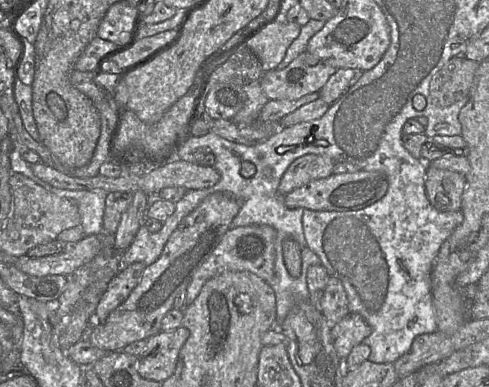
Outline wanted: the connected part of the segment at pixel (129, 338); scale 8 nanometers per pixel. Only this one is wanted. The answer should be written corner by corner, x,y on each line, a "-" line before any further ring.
217,192
206,197
190,214
182,219
169,237
159,259
147,266
138,285
129,297
114,309
106,321
97,326
88,325
81,340
111,351
123,349
139,340
146,340
161,332
162,319
173,309
176,297
190,284
194,274
210,257
241,208
238,200

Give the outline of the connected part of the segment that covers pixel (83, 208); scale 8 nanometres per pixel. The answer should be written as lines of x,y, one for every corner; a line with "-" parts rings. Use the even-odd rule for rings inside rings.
51,186
51,190
43,187
47,191
60,196
67,198
73,201
80,214
81,227
83,228
84,234
86,235
100,235
102,234
103,229
103,216
105,210
105,201
108,192
97,189
97,190
67,190
67,189
58,189

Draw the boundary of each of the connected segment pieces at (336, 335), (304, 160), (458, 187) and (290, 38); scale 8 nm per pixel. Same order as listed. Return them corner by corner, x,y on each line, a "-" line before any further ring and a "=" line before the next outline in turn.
349,313
331,328
331,339
337,355
345,360
351,350
370,333
371,328
361,315
=
307,154
296,159
285,171
278,191
288,195
311,181
327,178
333,174
335,162
328,156
=
427,164
425,190
430,204
441,212
459,211
466,187
466,175
=
283,18
266,26
246,45
260,60
264,72
274,70
284,59
291,43
298,37
301,26

